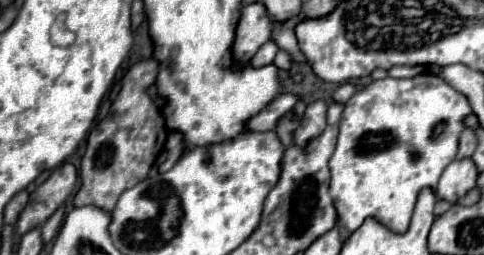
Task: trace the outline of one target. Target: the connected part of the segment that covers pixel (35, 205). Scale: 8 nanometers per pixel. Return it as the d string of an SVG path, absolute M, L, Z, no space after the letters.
M63 163L57 169L53 169L51 177L37 187L35 193L31 193L31 199L21 213L17 221L17 233L27 233L35 227L41 227L59 205L65 203L65 199L71 195L77 183L77 169L71 163Z

